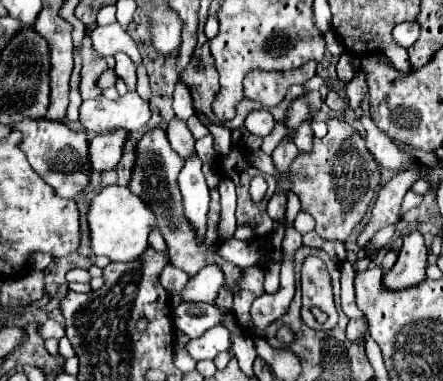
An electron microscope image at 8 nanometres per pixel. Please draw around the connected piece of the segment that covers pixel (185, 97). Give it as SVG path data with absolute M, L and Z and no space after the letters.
M177 85L175 87L175 93L173 93L173 111L181 119L189 119L195 113L195 109L193 109L193 97L191 97L189 87L185 87L185 85Z

